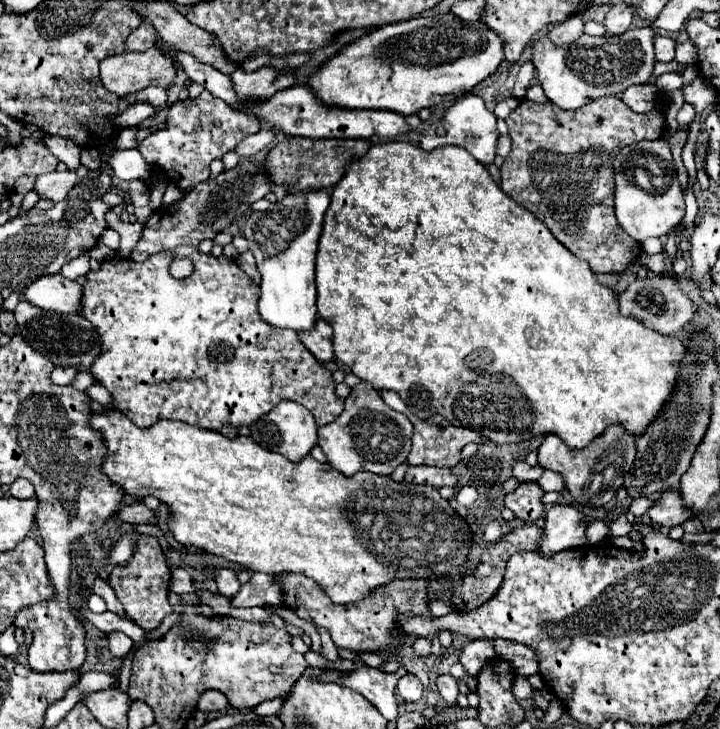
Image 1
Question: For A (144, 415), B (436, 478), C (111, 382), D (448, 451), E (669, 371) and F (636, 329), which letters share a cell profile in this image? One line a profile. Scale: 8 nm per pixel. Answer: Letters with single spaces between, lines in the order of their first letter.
A C
B
D
E F

